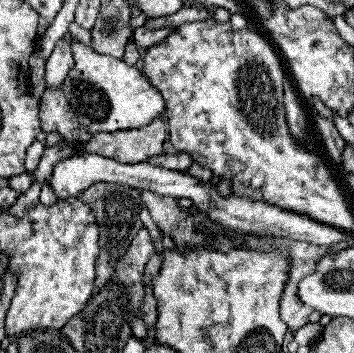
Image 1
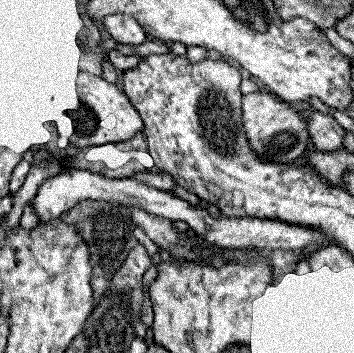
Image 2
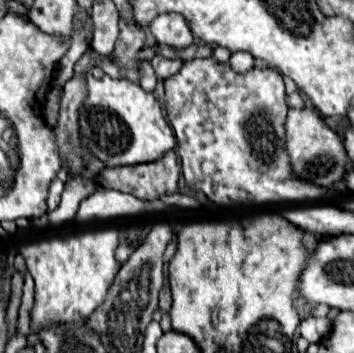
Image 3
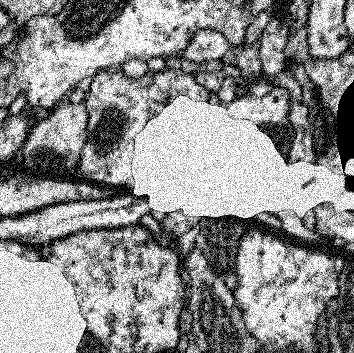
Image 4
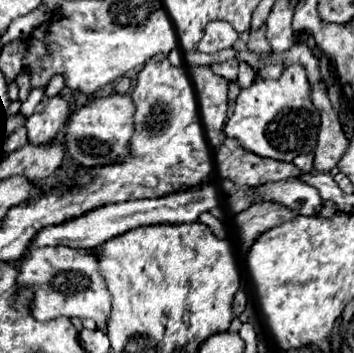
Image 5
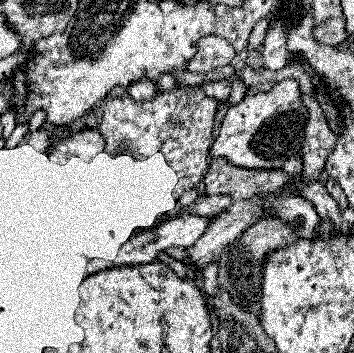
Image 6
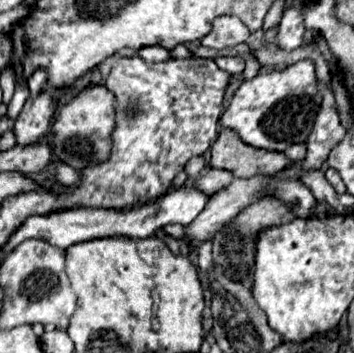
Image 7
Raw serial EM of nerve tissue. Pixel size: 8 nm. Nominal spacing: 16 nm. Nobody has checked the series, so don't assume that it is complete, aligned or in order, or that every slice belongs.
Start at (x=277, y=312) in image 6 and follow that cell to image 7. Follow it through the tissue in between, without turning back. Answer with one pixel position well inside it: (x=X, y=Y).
(x=310, y=272)

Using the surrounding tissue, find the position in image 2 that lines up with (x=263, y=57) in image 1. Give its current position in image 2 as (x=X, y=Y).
(x=221, y=83)

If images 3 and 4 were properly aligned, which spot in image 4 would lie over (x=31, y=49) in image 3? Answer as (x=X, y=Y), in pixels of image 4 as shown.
(x=345, y=77)

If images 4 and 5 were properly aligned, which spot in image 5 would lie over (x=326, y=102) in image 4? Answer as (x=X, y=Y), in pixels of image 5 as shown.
(x=345, y=76)

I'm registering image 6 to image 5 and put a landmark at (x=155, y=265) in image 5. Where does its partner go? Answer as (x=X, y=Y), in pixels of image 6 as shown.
(x=124, y=303)

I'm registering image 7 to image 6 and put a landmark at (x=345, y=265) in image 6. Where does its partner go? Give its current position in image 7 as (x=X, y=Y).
(x=340, y=244)

